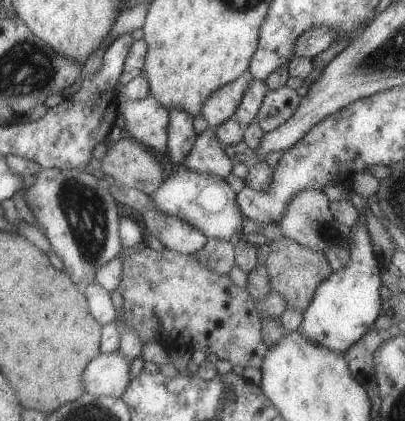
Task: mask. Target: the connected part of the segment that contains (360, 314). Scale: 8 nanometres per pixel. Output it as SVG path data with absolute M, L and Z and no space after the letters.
M356 223L351 227L353 244L350 260L338 272L333 272L318 285L315 295L303 312L299 331L312 342L334 352L345 353L370 329L380 314L383 261L374 252L366 223Z

